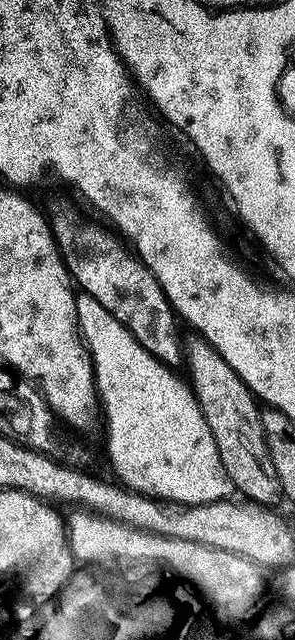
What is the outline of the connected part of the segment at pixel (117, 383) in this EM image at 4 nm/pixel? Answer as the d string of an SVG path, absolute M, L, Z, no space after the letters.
M83 292L77 293L76 325L92 361L95 393L99 409L102 411L102 422L104 418L104 426L108 429L108 458L112 461L113 468L116 469L117 476L115 475L115 477L123 485L127 486L129 490L137 490L140 494L151 494L154 498L162 498L169 502L182 502L186 506L197 506L203 502L216 502L219 498L229 497L234 490L233 484L228 478L228 473L222 464L222 460L218 456L218 448L214 444L214 436L210 436L210 428L206 428L206 420L198 408L196 399L192 396L191 389L181 379L180 383L172 375L175 373L169 367L159 362L154 356L150 356L150 352L146 352L146 348L142 348L142 344L138 344L138 340L134 340L134 336L130 336L127 328L122 324L118 324L118 320L114 320L114 316L110 316L110 312L106 312L106 308L102 308L102 304L98 304L98 300L94 300L94 296Z

